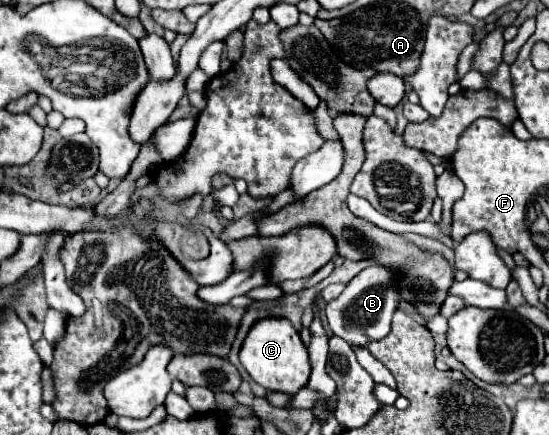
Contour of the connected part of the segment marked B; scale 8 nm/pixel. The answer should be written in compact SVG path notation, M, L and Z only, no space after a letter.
M371 265L361 271L337 299L327 303L325 313L329 333L345 339L351 347L367 347L369 341L383 339L391 329L391 315L395 313L399 299L399 291L393 277L395 275L381 265Z

